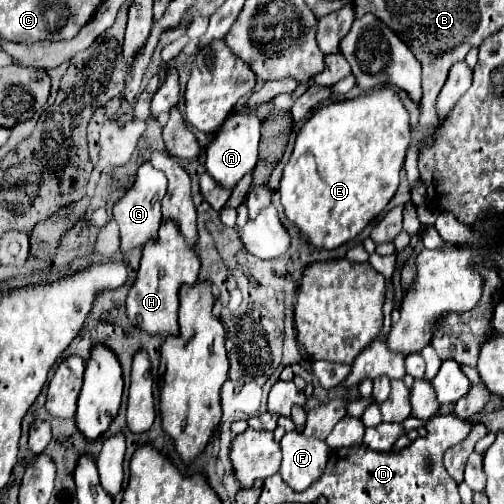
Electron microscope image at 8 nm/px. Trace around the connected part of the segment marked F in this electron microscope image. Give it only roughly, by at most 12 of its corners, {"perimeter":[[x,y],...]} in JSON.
{"perimeter":[[298,430],[280,440],[280,476],[294,492],[320,478],[324,440]]}

